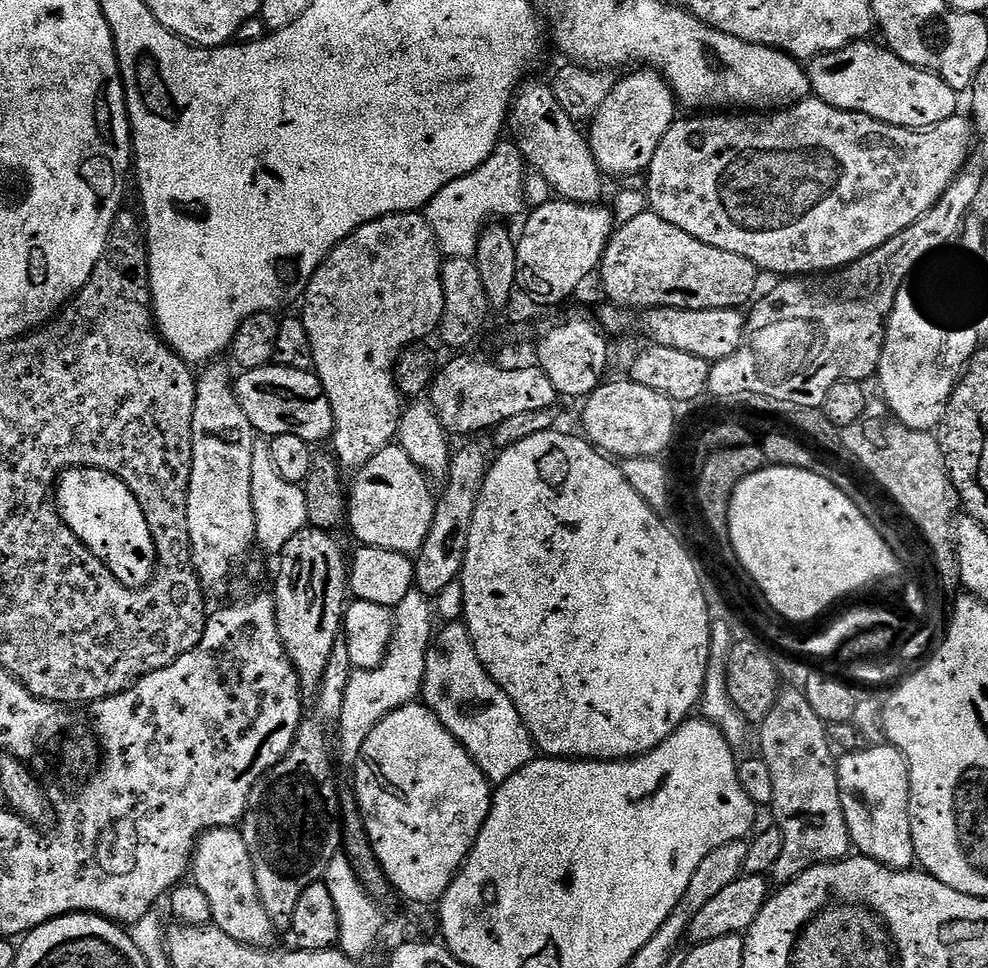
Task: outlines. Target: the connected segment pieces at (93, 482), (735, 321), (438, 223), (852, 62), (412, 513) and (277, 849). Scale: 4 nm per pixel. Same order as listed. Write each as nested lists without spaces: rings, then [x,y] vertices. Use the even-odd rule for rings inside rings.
[[[70,468],[65,469],[64,472],[62,472],[59,475],[58,482],[58,488],[54,490],[54,496],[56,492],[56,504],[58,506],[58,516],[61,520],[61,523],[76,537],[79,538],[80,542],[85,545],[97,558],[97,561],[101,564],[104,564],[108,568],[109,575],[119,581],[121,584],[121,587],[126,590],[142,590],[145,585],[149,583],[149,581],[152,580],[152,578],[155,575],[156,570],[156,561],[159,559],[159,551],[157,549],[157,546],[155,542],[153,541],[153,536],[150,534],[149,530],[149,524],[147,520],[147,516],[142,511],[141,507],[138,506],[137,499],[134,498],[133,492],[129,490],[129,488],[126,486],[124,482],[122,482],[120,479],[117,478],[117,476],[111,475],[110,473],[106,471],[100,471],[97,468]]]
[[[649,308],[641,311],[640,328],[649,336],[649,341],[658,346],[670,346],[670,350],[683,350],[686,354],[694,354],[698,358],[715,362],[722,358],[730,358],[744,343],[746,316],[743,311],[732,309],[684,309],[684,308]]]
[[[501,142],[492,151],[490,158],[478,166],[478,170],[450,182],[450,186],[442,186],[442,190],[434,194],[422,215],[432,227],[436,244],[445,257],[457,256],[463,260],[475,257],[480,235],[485,228],[493,222],[504,222],[507,216],[516,216],[526,208],[524,168],[524,155],[516,149],[515,143]]]
[[[857,42],[811,61],[806,68],[808,80],[812,83],[811,95],[838,110],[866,114],[870,118],[899,128],[933,128],[938,122],[946,122],[946,118],[957,115],[958,94],[945,80],[938,78],[935,72],[910,66],[905,60],[894,55],[891,48],[872,43]]]
[[[389,446],[374,454],[366,466],[355,469],[353,476],[356,477],[346,488],[346,524],[356,535],[355,543],[365,548],[394,550],[409,558],[415,557],[426,542],[426,534],[430,534],[437,502],[434,492],[432,496],[433,485],[422,469],[410,462],[406,450]]]
[[[301,719],[294,742],[282,762],[274,765],[250,790],[242,831],[246,850],[250,850],[254,882],[258,886],[262,906],[266,906],[266,914],[270,914],[277,929],[287,929],[291,925],[299,898],[311,884],[323,881],[330,858],[337,856],[342,848],[341,795],[336,792],[336,784],[332,781],[332,760],[334,764],[334,752],[328,749],[328,732],[323,722]]]

